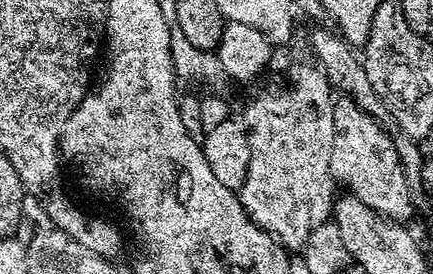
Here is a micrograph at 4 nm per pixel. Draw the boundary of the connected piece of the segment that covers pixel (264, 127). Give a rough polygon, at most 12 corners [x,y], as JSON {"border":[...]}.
{"border":[[317,63],[245,109],[241,206],[286,250],[333,216]]}

